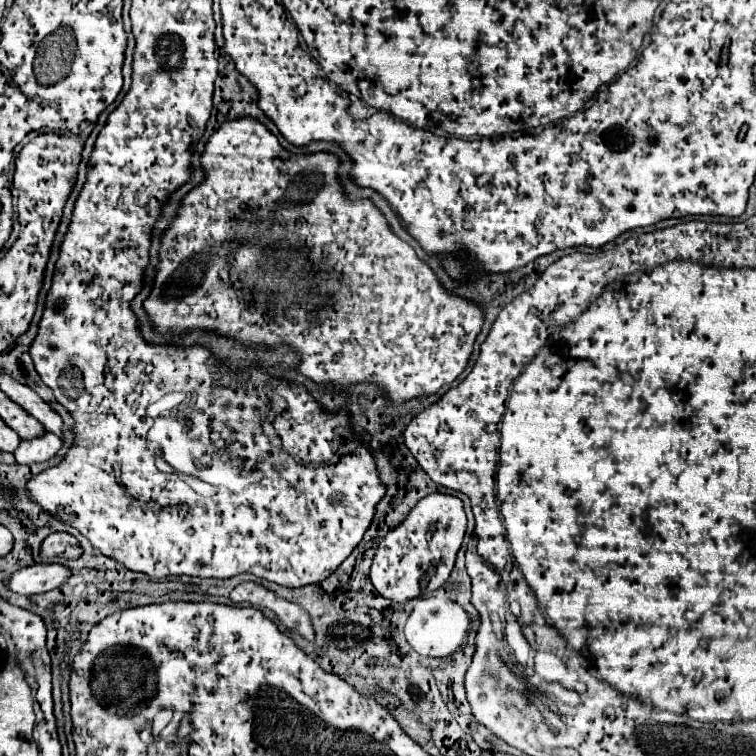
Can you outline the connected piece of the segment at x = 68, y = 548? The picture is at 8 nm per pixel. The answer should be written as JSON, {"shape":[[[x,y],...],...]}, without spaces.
{"shape":[[[51,533],[41,543],[41,557],[77,559],[81,553],[83,553],[83,549],[71,533]]]}

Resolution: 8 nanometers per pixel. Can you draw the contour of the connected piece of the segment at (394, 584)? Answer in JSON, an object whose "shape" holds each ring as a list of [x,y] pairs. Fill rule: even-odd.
{"shape":[[[431,493],[423,497],[413,511],[385,535],[379,543],[377,555],[371,565],[371,583],[385,597],[395,603],[407,603],[423,591],[435,591],[449,579],[457,551],[465,535],[463,501],[447,493]]]}

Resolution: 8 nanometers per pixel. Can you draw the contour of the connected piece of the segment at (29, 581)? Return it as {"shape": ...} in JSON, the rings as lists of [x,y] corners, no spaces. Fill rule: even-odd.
{"shape":[[[41,563],[19,569],[11,581],[9,589],[21,595],[37,595],[59,589],[65,581],[71,579],[71,569],[61,563]]]}

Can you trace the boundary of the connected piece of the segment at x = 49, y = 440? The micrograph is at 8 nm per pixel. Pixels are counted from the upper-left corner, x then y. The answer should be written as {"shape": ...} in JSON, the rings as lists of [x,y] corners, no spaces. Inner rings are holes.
{"shape":[[[45,433],[43,437],[39,439],[27,439],[27,441],[21,441],[19,449],[13,453],[17,463],[21,465],[31,465],[31,463],[41,463],[41,461],[49,461],[53,459],[59,449],[63,447],[63,441],[53,435],[53,433]]]}

